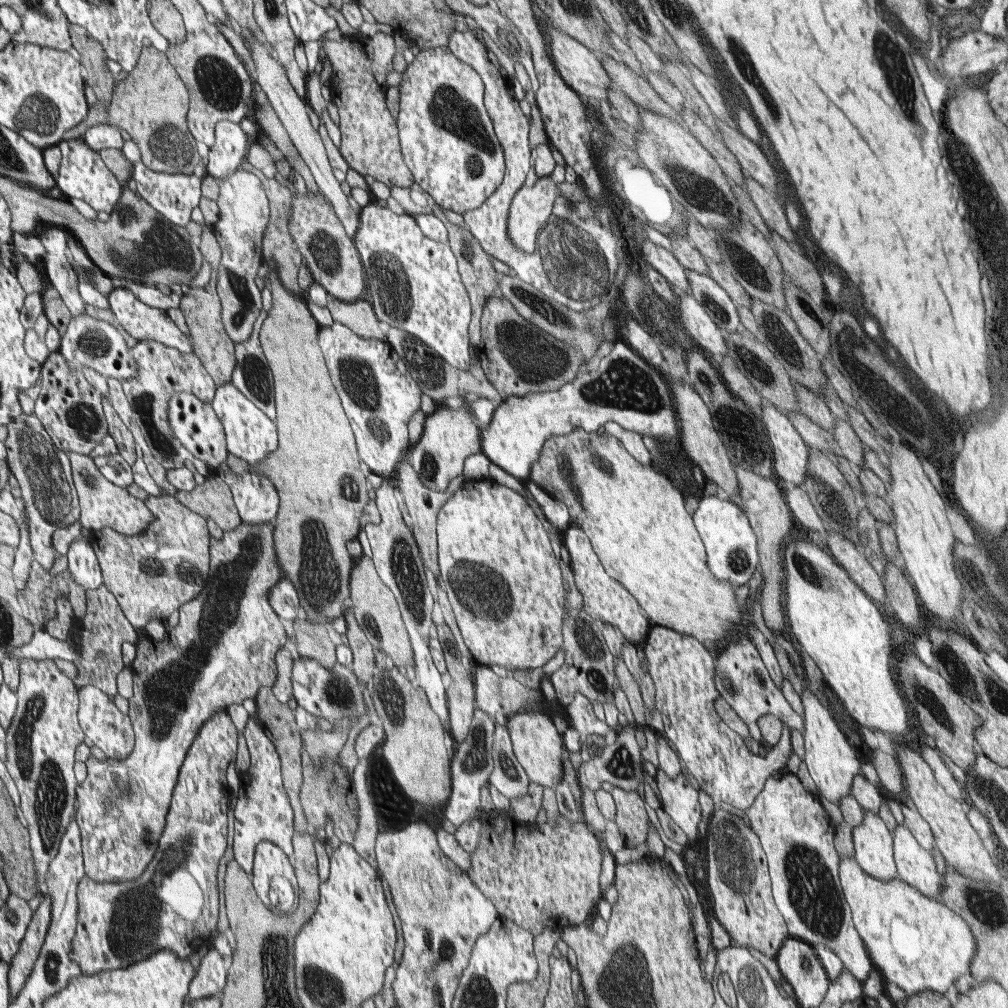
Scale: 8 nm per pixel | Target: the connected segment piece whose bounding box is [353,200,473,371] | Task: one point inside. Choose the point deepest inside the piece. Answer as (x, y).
(415, 284)

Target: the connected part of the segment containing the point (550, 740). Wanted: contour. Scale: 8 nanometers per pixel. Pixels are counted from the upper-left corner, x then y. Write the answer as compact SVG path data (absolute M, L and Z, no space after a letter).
M528 710L524 712L512 713L508 715L506 728L510 734L514 754L518 762L524 768L528 780L541 784L542 786L548 786L550 788L556 788L560 780L564 780L564 758L562 758L562 736L560 732L554 728L552 724L552 718L548 718L548 715L541 714L540 710Z

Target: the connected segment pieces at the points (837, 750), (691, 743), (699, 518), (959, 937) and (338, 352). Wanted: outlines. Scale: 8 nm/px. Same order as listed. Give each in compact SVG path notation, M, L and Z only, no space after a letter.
M804 687L801 700L804 704L804 764L816 783L817 790L830 802L840 806L840 799L852 792L852 779L860 770L860 757L842 733L830 709L826 708L818 695Z
M653 625L641 648L648 659L648 673L652 677L656 690L656 707L664 722L664 734L672 742L688 770L696 778L700 791L706 791L714 803L726 802L734 808L745 811L754 799L762 792L766 779L772 776L774 770L780 770L786 766L789 756L793 752L791 744L791 728L782 722L782 734L780 740L770 749L765 756L753 754L744 744L740 734L732 730L720 718L720 714L714 708L714 699L721 695L717 688L717 660L712 650L697 639L686 633L676 632L674 629Z
M722 494L711 495L699 501L693 520L705 544L710 572L718 580L730 580L732 584L743 585L744 582L748 582L758 566L758 552L756 552L757 536L754 536L755 532L750 528L752 522L746 518L745 511Z
M841 858L838 865L838 877L841 890L852 912L854 926L864 940L871 964L880 972L884 981L896 984L907 995L920 991L934 991L944 994L960 978L965 977L972 987L977 981L970 973L970 962L976 951L976 938L966 921L944 906L939 900L922 895L916 888L898 877L882 882L869 876L853 858Z
M340 322L320 326L320 346L341 404L352 424L362 460L372 473L383 479L389 478L402 460L398 452L408 448L406 426L410 416L420 408L418 383L387 342L356 335Z

